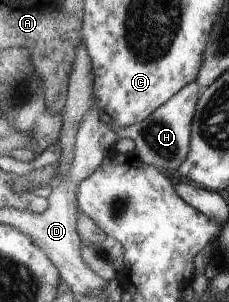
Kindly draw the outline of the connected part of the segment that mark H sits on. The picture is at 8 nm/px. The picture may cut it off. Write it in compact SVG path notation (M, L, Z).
M194 80L182 87L168 102L158 107L148 119L136 123L130 128L120 128L118 136L132 138L135 142L134 154L147 165L162 168L163 173L174 173L184 164L190 144L190 122L193 121L196 105L202 92L201 84Z

